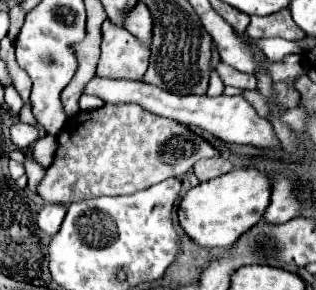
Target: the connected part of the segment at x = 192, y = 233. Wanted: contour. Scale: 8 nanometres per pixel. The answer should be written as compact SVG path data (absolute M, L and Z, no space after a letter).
M253 167L233 169L221 177L199 183L185 193L179 203L179 223L185 233L201 247L229 249L243 233L247 233L269 207L271 181L269 177Z

